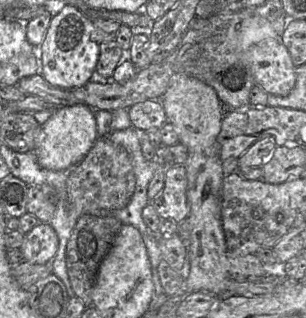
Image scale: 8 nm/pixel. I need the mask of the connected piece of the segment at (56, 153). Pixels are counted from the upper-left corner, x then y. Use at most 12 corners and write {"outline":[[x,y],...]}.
{"outline":[[53,109],[41,125],[38,163],[76,166],[98,139],[95,110]]}

